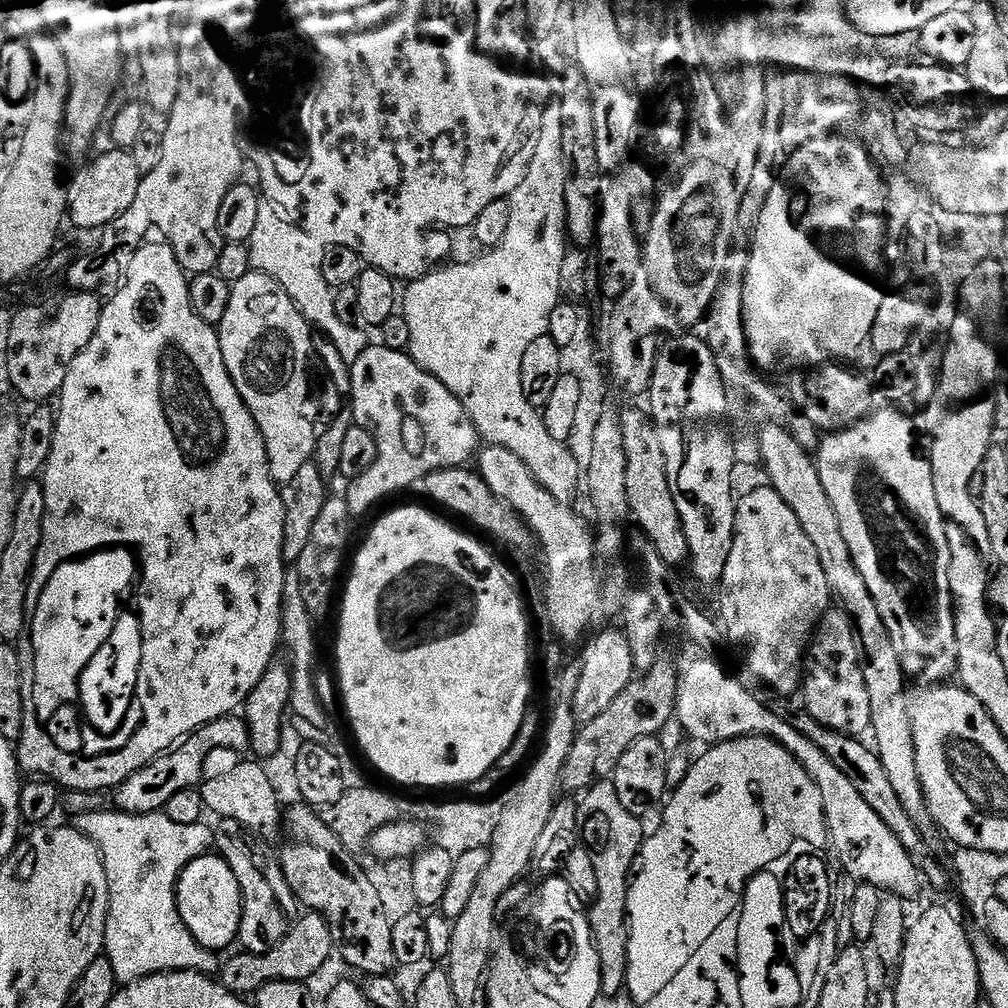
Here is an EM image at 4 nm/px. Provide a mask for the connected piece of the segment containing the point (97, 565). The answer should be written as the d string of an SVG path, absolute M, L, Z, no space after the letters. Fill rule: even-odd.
M145 242L131 253L132 256L128 260L128 269L123 269L122 279L119 281L120 289L113 294L109 300L100 309L100 321L98 322L98 330L94 330L94 338L90 338L90 342L84 349L77 354L74 362L69 366L68 373L66 374L66 382L60 387L58 393L58 401L60 400L60 408L55 409L56 414L56 429L54 430L54 446L50 450L47 462L44 463L42 469L42 483L44 486L44 536L41 537L38 546L36 547L35 562L32 564L31 578L28 580L27 600L24 607L24 622L23 634L18 642L18 651L20 653L20 669L22 670L22 696L24 698L23 704L23 728L22 734L18 741L18 761L20 763L21 773L27 774L32 778L43 778L51 780L53 784L59 786L61 789L70 792L99 792L101 794L107 793L109 790L115 790L119 784L126 782L126 778L130 778L130 774L138 774L138 770L145 768L147 764L154 758L158 758L163 752L169 752L171 748L176 747L181 740L185 740L192 732L196 732L202 726L206 726L210 722L214 722L223 716L231 716L243 705L247 700L248 695L254 690L254 686L258 684L262 678L262 674L266 672L269 665L274 662L272 656L282 644L282 637L280 635L280 613L284 606L284 582L285 577L271 576L272 563L277 559L278 561L282 556L282 549L284 547L284 539L282 538L282 530L284 529L284 507L282 506L282 498L280 497L280 488L274 483L273 478L268 473L268 456L264 450L264 439L254 422L247 406L242 402L242 398L238 394L238 390L234 386L228 371L225 368L225 362L222 358L220 350L220 339L215 327L211 324L202 322L196 314L194 314L190 306L188 298L188 281L189 277L186 275L183 268L176 261L176 256L173 255L172 249L163 242ZM122 544L129 544L132 548L137 548L140 551L140 566L138 570L138 588L140 584L140 593L136 596L135 611L140 618L140 629L142 630L142 658L140 663L136 666L136 672L132 672L132 688L128 688L128 708L124 708L124 716L120 716L120 724L116 724L116 728L112 728L112 732L100 732L100 728L96 728L96 724L92 724L92 720L88 720L88 712L84 712L84 688L80 684L77 685L77 696L70 700L66 697L68 694L68 650L74 650L74 642L90 642L90 630L96 632L110 632L106 628L106 614L102 614L102 580L112 582L112 569L118 563L123 561L122 558Z

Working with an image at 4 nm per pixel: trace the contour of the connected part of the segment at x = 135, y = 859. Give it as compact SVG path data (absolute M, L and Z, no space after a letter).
M119 810L108 811L81 812L75 817L74 826L83 836L88 836L94 841L106 870L108 917L103 955L113 967L117 981L122 984L132 983L159 972L215 973L218 968L217 953L197 942L194 934L186 930L180 912L176 909L176 882L180 878L180 871L213 847L213 829L207 828L204 822L194 825L172 822L160 812L135 816Z

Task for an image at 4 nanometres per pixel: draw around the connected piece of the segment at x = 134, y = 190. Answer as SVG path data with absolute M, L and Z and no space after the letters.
M109 151L102 153L97 160L89 159L89 164L75 173L72 184L66 188L67 219L73 220L80 228L107 228L126 210L130 210L130 202L134 202L134 194L138 194L142 174L134 166L130 152Z

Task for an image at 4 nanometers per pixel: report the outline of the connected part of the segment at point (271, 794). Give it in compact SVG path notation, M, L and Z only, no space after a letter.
M244 760L241 764L236 764L233 768L228 768L225 772L220 772L217 776L209 775L207 779L199 785L198 791L203 800L203 807L210 813L218 812L218 816L225 820L235 820L241 828L247 828L249 833L257 834L261 832L264 836L272 836L279 833L282 828L282 808L280 812L280 800L276 797L276 788L272 785L270 777L264 773L264 768L260 764L251 764Z

